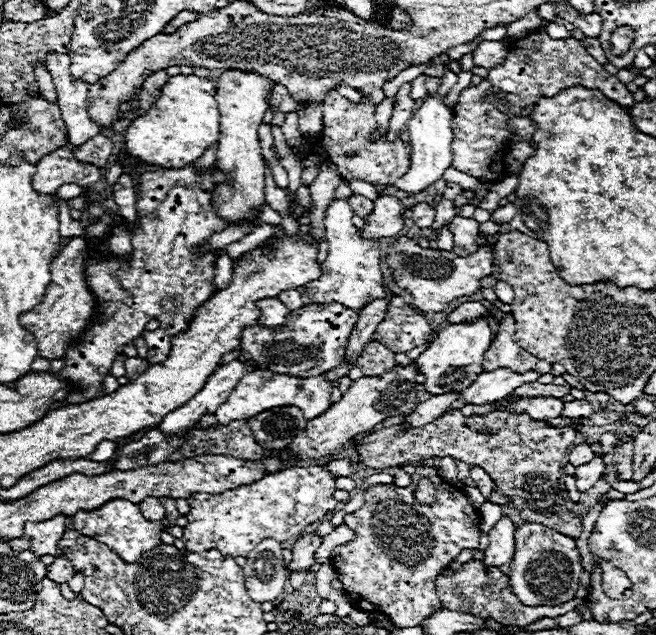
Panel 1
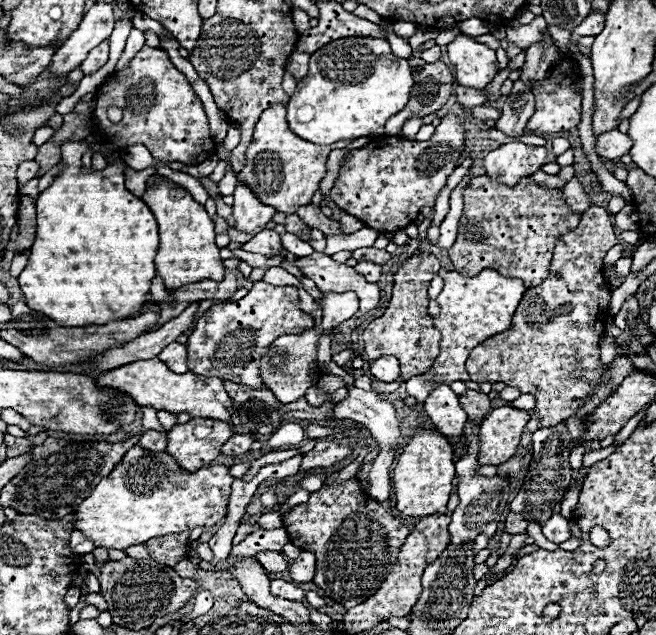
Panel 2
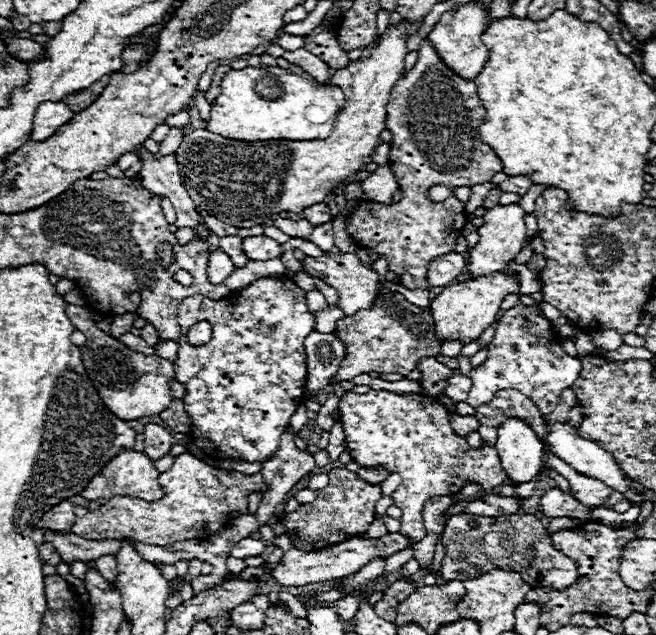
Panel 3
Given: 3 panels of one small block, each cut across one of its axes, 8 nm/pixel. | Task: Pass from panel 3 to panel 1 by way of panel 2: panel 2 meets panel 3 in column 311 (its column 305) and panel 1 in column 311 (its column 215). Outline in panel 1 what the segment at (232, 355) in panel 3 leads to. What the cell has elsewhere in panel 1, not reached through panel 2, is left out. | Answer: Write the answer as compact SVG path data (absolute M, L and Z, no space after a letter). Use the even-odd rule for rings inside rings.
M310 304L300 310L292 310L290 316L286 316L286 324L282 328L246 328L242 332L240 350L244 354L240 356L240 360L252 358L258 362L258 370L272 370L278 374L302 378L324 374L342 362L356 320L358 312L342 308L340 304Z

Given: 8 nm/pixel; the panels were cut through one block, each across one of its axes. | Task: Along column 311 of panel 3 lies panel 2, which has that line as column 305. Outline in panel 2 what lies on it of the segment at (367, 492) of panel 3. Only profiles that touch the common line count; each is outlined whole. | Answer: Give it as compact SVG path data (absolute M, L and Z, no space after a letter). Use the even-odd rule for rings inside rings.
M356 478L338 486L322 486L318 492L312 492L308 502L284 514L284 528L288 530L292 544L316 554L314 584L346 608L352 608L378 592L410 534L408 526L400 524L380 502L360 490Z

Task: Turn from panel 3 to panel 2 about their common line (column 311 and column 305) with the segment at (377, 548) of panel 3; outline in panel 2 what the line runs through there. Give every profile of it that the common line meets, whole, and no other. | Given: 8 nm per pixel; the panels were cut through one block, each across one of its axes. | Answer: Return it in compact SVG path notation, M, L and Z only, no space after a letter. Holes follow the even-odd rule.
M302 552L290 566L290 578L298 584L306 584L314 580L314 570L316 570L316 556L312 552Z

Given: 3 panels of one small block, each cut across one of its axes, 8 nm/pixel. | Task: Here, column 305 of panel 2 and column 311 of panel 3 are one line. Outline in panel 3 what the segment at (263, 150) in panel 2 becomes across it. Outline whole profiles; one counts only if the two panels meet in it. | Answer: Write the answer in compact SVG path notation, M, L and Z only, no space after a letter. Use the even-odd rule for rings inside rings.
M406 20L398 28L390 26L380 40L366 46L358 62L332 74L330 82L338 84L344 92L346 106L338 112L326 140L282 140L282 144L272 144L272 140L242 142L216 136L204 128L184 134L174 154L182 182L194 204L224 224L252 228L264 224L270 214L300 214L304 208L322 202L348 176L360 172L366 164L364 160L378 146L378 136L386 124L386 104L404 68L404 40L416 34L420 26L422 22L412 26Z

